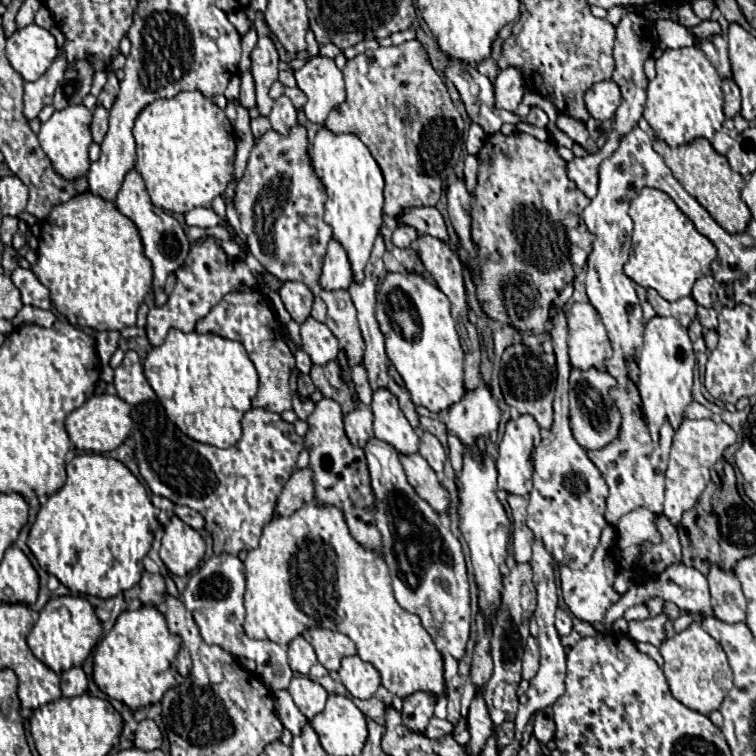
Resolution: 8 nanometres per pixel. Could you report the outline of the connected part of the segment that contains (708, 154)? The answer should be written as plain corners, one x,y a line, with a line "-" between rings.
698,138
678,148
670,148
668,144
654,140
654,150
664,158
666,166
672,170
672,174
684,186
684,190
690,196
694,196
726,232
730,234
746,232
752,216
750,216
748,206
740,198
740,192
744,188
744,178
730,168
728,160
722,154
718,154
708,140

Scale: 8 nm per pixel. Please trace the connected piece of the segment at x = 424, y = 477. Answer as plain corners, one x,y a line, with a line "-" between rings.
400,454
400,462
402,462
408,482
416,490
416,494
422,500
426,500
438,514
448,514
450,492
438,482
438,478
436,478
434,470
428,466
428,462
420,454
412,454
412,456

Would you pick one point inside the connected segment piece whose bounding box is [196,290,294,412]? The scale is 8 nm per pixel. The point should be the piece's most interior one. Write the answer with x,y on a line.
247,317

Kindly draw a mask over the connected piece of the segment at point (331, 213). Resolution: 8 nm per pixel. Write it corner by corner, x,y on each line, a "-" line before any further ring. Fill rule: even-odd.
320,128
312,142
312,166
326,188
326,212
324,220
334,230
334,240
342,244
348,254
354,280
362,280
366,260
370,258
374,240
382,226
382,206
384,206
384,178
380,166
372,158
370,150
354,134
332,134

